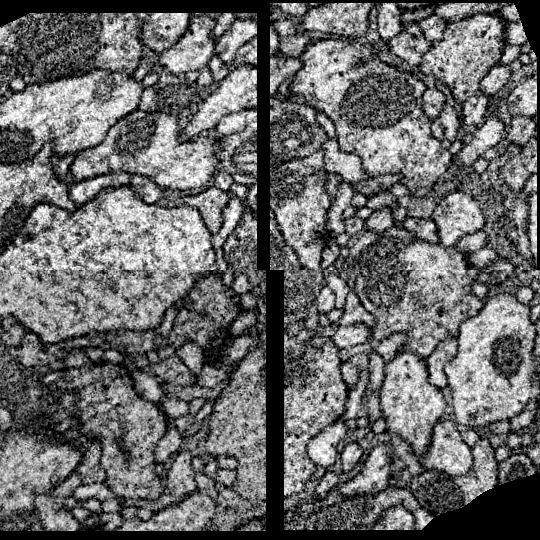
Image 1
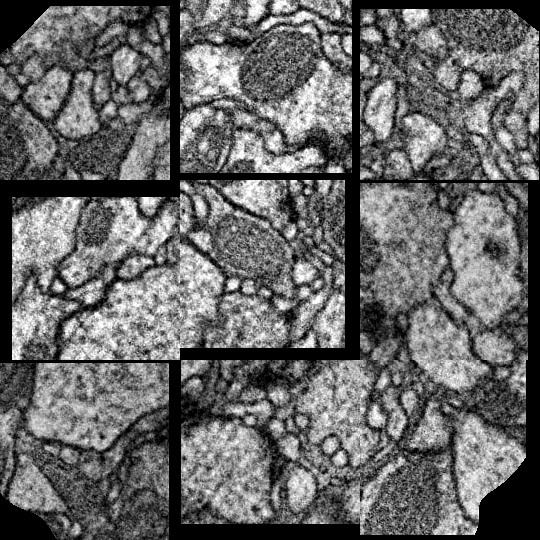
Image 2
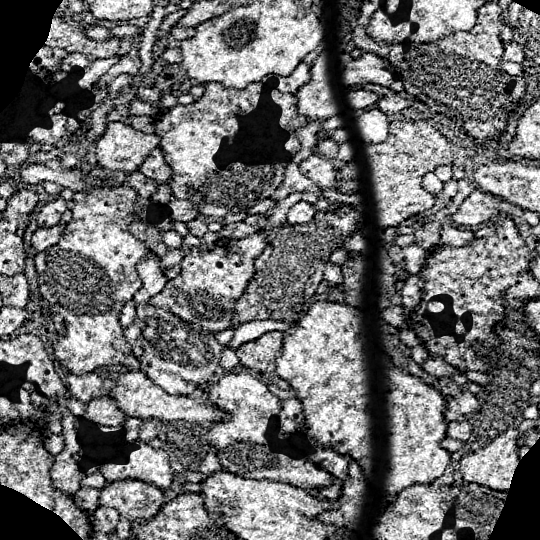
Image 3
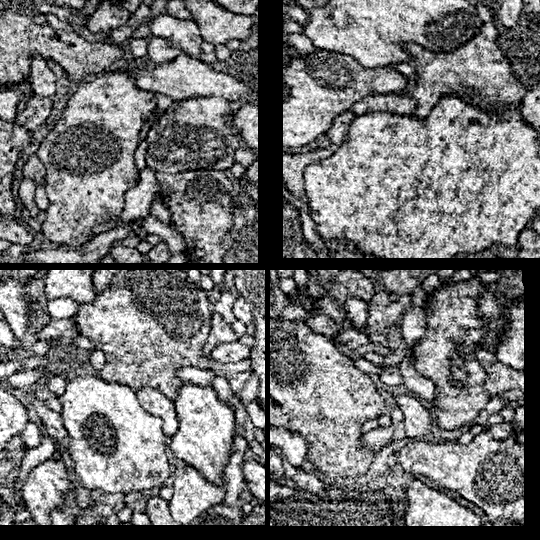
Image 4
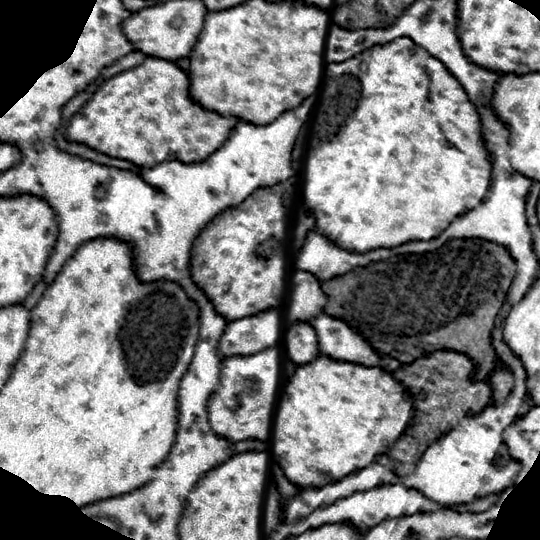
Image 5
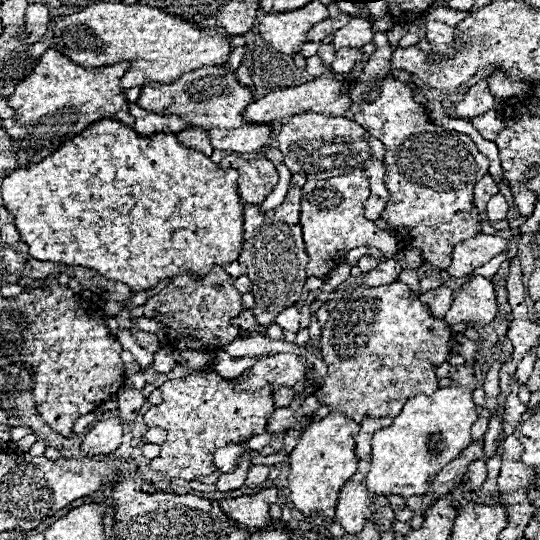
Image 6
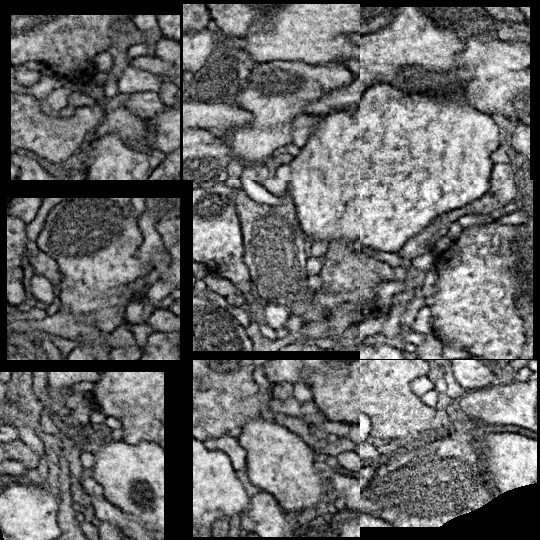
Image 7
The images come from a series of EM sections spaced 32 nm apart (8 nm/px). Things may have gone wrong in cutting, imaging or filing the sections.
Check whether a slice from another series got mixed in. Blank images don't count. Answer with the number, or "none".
5

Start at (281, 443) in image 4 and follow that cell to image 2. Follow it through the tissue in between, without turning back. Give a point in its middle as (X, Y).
(376, 418)

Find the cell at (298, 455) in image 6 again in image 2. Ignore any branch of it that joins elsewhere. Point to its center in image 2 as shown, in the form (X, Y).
(442, 352)

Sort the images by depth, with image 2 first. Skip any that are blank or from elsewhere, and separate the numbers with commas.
2, 6, 7, 3, 1, 4

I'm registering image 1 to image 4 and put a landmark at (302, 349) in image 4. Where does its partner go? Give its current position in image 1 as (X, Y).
(259, 366)

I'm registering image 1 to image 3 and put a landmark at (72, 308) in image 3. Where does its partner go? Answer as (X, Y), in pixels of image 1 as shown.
(360, 83)

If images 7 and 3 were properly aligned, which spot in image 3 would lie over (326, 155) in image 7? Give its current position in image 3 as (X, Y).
(328, 398)

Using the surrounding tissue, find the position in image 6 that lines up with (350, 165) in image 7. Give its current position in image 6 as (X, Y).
(165, 186)

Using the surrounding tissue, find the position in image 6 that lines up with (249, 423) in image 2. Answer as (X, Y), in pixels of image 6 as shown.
(123, 357)

